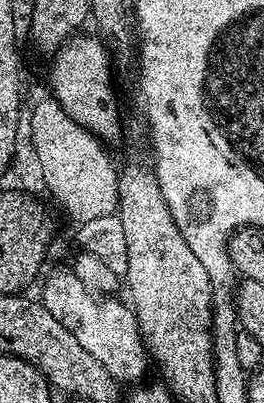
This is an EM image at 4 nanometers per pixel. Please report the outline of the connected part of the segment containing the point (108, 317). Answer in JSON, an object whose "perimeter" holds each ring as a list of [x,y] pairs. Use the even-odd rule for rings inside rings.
{"perimeter":[[[73,270],[54,272],[46,280],[42,288],[40,299],[42,305],[92,354],[104,365],[104,370],[112,374],[123,385],[137,385],[145,381],[148,353],[142,334],[138,330],[138,319],[134,317],[134,309],[125,299],[117,300],[114,294],[99,294],[93,292],[80,282],[80,278]],[[138,380],[138,381],[137,381]]]}

